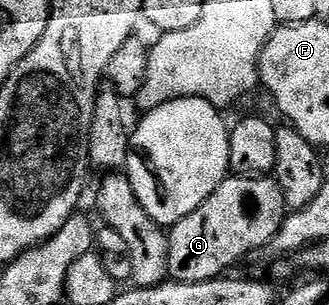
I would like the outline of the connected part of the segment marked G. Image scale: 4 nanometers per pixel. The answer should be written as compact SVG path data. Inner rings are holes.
M228 176L224 178L215 191L211 193L201 205L193 212L189 212L189 216L185 216L174 226L170 227L167 234L167 276L173 282L212 282L215 278L226 275L230 266L235 266L242 260L246 254L251 254L254 250L262 251L267 243L273 240L273 236L277 236L277 232L281 228L281 224L288 216L288 208L285 204L285 196L281 196L281 188L275 183L274 177L271 176Z

